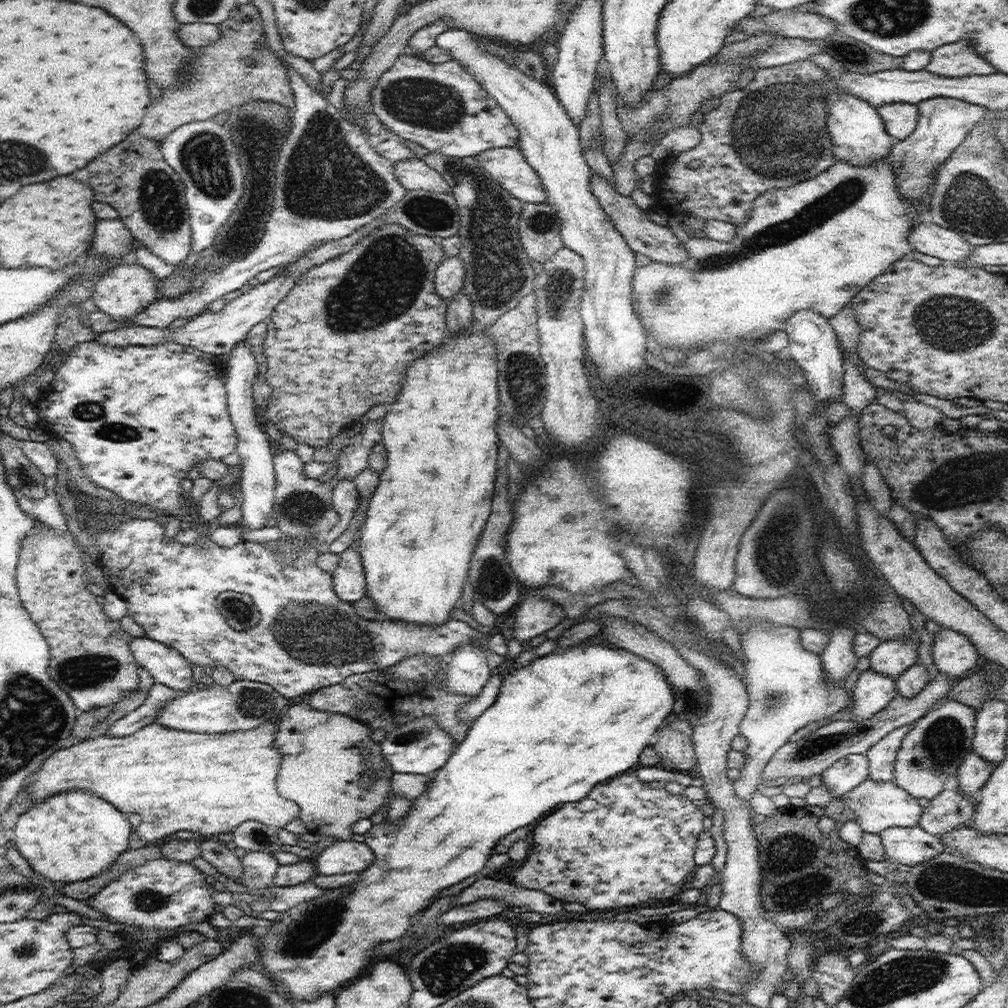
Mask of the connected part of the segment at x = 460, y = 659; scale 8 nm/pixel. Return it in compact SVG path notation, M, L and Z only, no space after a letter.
M472 643L454 649L447 658L447 666L443 687L456 694L478 696L491 675L484 649Z

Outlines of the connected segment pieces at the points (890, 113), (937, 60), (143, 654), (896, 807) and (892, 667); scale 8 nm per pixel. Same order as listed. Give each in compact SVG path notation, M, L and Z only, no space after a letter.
M883 104L877 108L877 111L884 122L888 135L893 137L894 141L904 140L916 130L919 108L915 104Z
M970 39L934 49L930 54L930 63L924 69L935 75L952 78L989 75L997 71L992 64L988 64L988 60L974 52Z
M146 635L134 637L129 647L138 666L148 670L155 682L181 691L193 685L192 664L175 648Z
M866 779L849 793L842 796L847 807L854 813L855 822L863 832L880 834L882 830L890 827L913 827L918 825L923 807L910 793L900 788L894 780L878 782Z
M915 631L909 638L881 641L869 654L870 669L896 679L916 662L918 646L920 639Z

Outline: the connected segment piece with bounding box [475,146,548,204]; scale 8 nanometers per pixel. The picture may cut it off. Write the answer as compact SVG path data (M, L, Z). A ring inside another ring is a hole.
M517 146L491 148L475 156L478 164L489 172L499 184L502 184L505 190L508 190L512 196L518 197L523 203L548 203L546 191L542 180L524 158L522 151Z

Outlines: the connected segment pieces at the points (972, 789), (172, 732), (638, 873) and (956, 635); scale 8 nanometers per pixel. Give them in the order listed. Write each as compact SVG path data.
M970 751L954 775L964 796L977 796L993 773L993 764L977 752Z
M279 720L265 722L256 728L250 730L235 730L234 732L188 732L185 730L171 729L163 727L161 724L152 723L137 730L130 736L110 736L108 733L96 735L94 738L88 738L84 742L73 744L70 748L64 748L53 752L43 763L42 766L31 776L31 785L29 786L29 796L33 798L34 803L46 800L59 792L68 792L69 790L85 790L93 792L110 804L114 804L122 812L136 812L142 816L142 824L137 828L137 834L142 840L148 841L148 844L158 843L164 839L173 837L178 830L191 830L195 834L220 834L221 832L234 832L234 829L246 820L255 820L274 827L284 828L288 822L298 818L299 806L292 800L288 800L278 794L276 786L277 772L279 771L282 753L276 749L275 734L279 727Z
M631 770L624 772L624 774L618 774L608 780L608 782L602 782L598 786L590 791L590 794L585 799L578 802L566 802L559 805L555 810L551 812L547 817L538 822L536 828L534 828L532 836L532 844L529 847L529 853L526 860L522 865L519 865L513 871L513 881L518 885L532 890L538 890L545 892L552 896L552 898L565 902L579 902L584 904L587 908L610 908L610 906L634 906L634 904L640 904L640 902L646 902L646 900L652 900L652 898L670 898L674 894L680 894L683 891L684 886L688 884L693 878L693 874L697 869L695 863L695 850L697 847L698 837L704 832L702 826L702 820L704 820L704 813L700 806L694 805L692 800L688 799L686 795L674 795L664 788L652 789L648 782L642 781Z
M941 628L934 637L932 654L939 671L956 681L979 668L982 659L967 636L954 629Z

